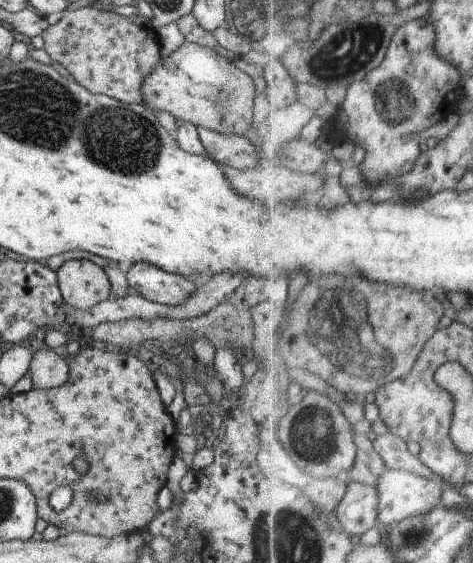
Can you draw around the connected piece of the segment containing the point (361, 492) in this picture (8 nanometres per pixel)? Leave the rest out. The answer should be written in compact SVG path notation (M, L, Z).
M348 481L345 494L335 510L343 531L363 535L379 523L379 493L376 486Z

